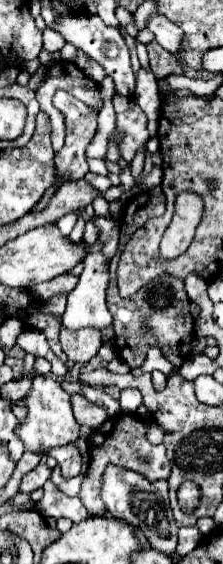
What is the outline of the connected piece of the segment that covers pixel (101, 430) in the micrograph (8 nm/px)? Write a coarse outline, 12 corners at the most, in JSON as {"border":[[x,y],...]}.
{"border":[[134,412],[114,414],[90,434],[90,464],[78,498],[104,516],[108,464],[152,482],[170,478],[162,444],[148,442]]}

